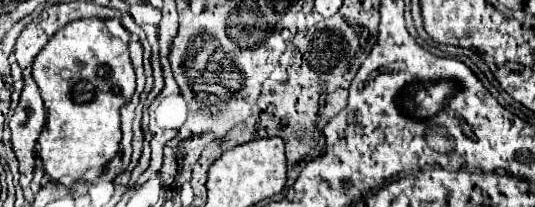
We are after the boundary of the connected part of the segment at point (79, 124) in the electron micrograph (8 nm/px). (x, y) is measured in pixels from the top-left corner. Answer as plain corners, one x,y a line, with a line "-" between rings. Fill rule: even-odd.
76,20
58,30
52,40
40,50
34,60
32,76
42,92
46,108
46,126
38,138
38,156
42,158
44,172
52,180
60,180
62,176
72,176
74,180
80,180
90,168
104,168
120,150
120,108
130,102
136,90
136,74
130,62
128,46
108,32
104,20

